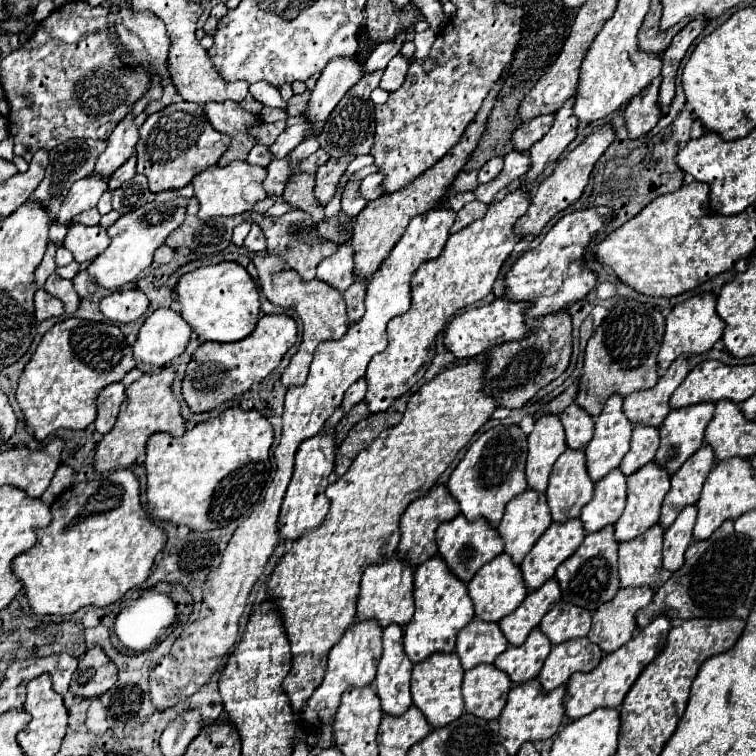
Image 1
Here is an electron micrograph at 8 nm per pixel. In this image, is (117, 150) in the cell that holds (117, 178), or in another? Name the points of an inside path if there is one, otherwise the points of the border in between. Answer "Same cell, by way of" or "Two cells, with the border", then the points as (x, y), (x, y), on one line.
Two cells, with the border (107, 181), (109, 181), (110, 176), (118, 168), (124, 165), (124, 162), (130, 156), (135, 155)

